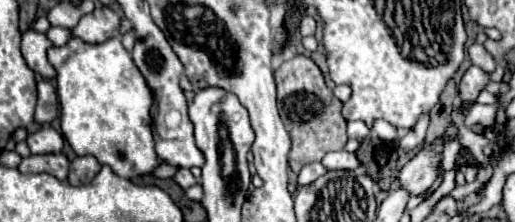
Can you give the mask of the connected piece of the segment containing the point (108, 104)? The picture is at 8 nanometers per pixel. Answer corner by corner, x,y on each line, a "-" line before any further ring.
70,35
68,43
62,47
52,45
48,49
48,61
56,69
56,93
60,103
60,129
76,155
92,155
100,165
108,165
118,177
130,179
134,175
152,173
160,161
154,153
154,137
150,129
150,105
152,91
148,89
142,73
132,61
132,55
122,47
120,39
114,35
104,43
86,43

